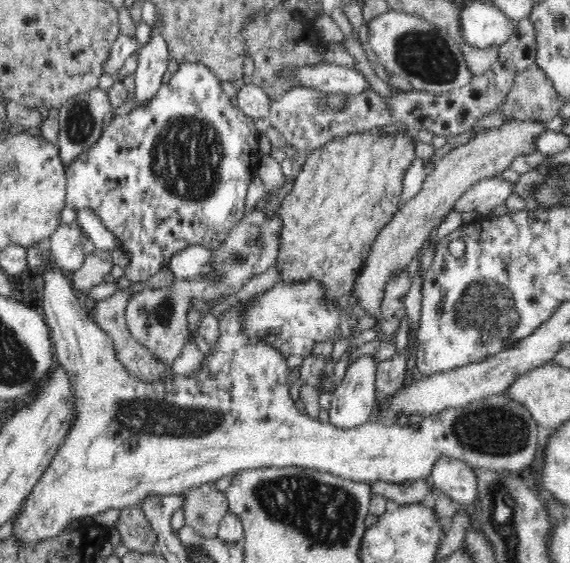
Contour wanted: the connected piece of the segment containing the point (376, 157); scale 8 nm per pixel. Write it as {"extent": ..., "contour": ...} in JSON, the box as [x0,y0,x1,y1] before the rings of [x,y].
{"extent":[274,129,416,301],"contour":[[[372,129],[335,138],[307,153],[301,170],[294,175],[291,192],[278,208],[282,229],[278,234],[278,257],[274,265],[281,272],[281,280],[319,280],[323,297],[331,301],[337,301],[351,291],[373,241],[401,206],[402,178],[416,157],[414,134],[408,129],[397,134]]]}

